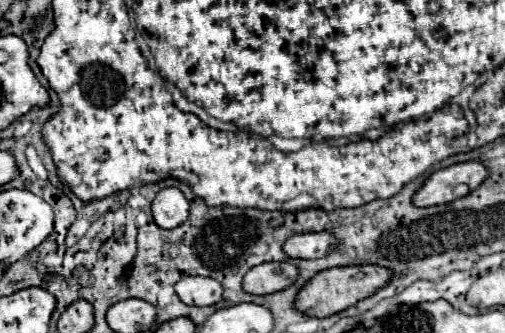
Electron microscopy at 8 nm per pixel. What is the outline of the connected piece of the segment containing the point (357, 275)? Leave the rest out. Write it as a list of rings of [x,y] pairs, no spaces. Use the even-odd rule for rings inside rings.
[[[350,265],[350,267],[334,267],[320,271],[314,279],[310,279],[296,297],[296,307],[310,317],[330,317],[352,307],[356,301],[362,301],[374,295],[378,289],[386,287],[392,279],[392,269],[380,265]]]

